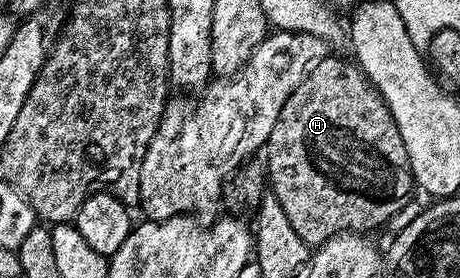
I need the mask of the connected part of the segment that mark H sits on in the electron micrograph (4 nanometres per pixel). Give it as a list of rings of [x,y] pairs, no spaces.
[[[329,54],[326,59],[313,64],[304,76],[303,82],[294,90],[294,94],[290,94],[290,98],[286,98],[286,106],[282,106],[282,114],[278,114],[278,122],[274,122],[274,130],[268,139],[267,152],[266,180],[270,185],[270,190],[278,198],[278,202],[282,202],[282,210],[286,210],[286,218],[290,218],[290,226],[294,226],[294,230],[298,230],[300,237],[309,246],[319,246],[338,232],[368,230],[364,228],[376,228],[379,224],[380,227],[387,225],[391,216],[398,214],[398,210],[402,210],[402,206],[406,206],[414,196],[410,158],[407,157],[406,145],[402,142],[402,135],[399,133],[398,126],[395,125],[390,110],[359,67],[350,60],[349,62],[339,60],[336,54]]]

